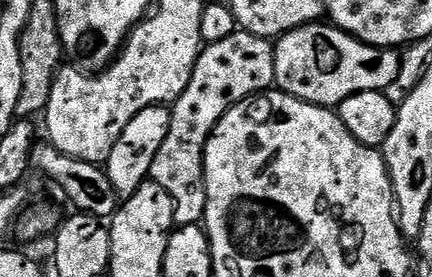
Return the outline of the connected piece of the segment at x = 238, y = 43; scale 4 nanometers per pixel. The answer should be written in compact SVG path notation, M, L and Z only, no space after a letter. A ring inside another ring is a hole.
M237 29L235 34L226 36L224 40L209 42L201 49L194 70L190 76L190 84L186 84L186 92L171 103L172 119L166 132L166 140L162 140L162 148L158 148L158 156L154 156L151 181L157 182L174 204L174 223L176 226L200 226L206 212L206 180L204 179L204 153L208 137L222 120L222 116L234 104L253 94L263 94L273 89L274 56L273 43L267 38L259 38Z

